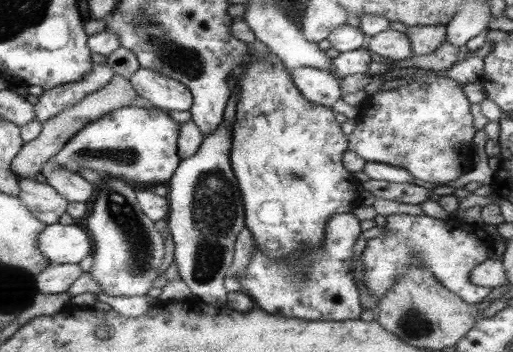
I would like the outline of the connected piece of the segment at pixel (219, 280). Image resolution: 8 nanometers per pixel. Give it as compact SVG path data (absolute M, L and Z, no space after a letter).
M220 124L213 132L205 134L194 156L179 162L172 178L166 183L169 211L166 222L174 241L174 262L181 279L188 285L193 297L209 307L226 307L228 290L224 287L226 276L233 276L230 265L234 259L236 237L245 226L243 200L236 175L230 162L232 127Z

